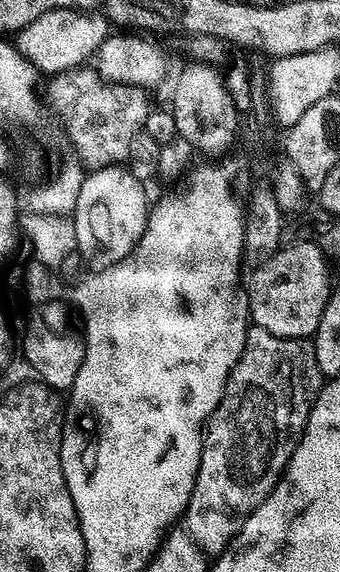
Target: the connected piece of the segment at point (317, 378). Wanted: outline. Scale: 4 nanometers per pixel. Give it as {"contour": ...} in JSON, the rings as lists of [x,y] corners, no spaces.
{"contour":[[[255,325],[247,328],[240,359],[229,373],[224,396],[206,424],[198,477],[186,512],[188,535],[205,556],[222,554],[228,544],[235,540],[245,519],[276,488],[292,451],[300,442],[300,434],[304,431],[321,386],[322,376],[316,364],[316,349],[309,340],[278,337]]]}

